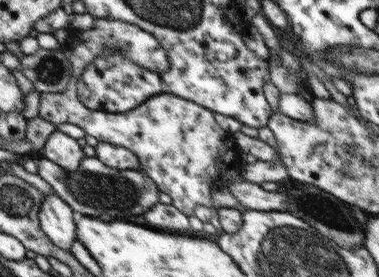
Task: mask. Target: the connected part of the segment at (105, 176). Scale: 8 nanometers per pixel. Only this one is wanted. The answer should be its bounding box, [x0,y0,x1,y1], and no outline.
[37,157,159,222]

